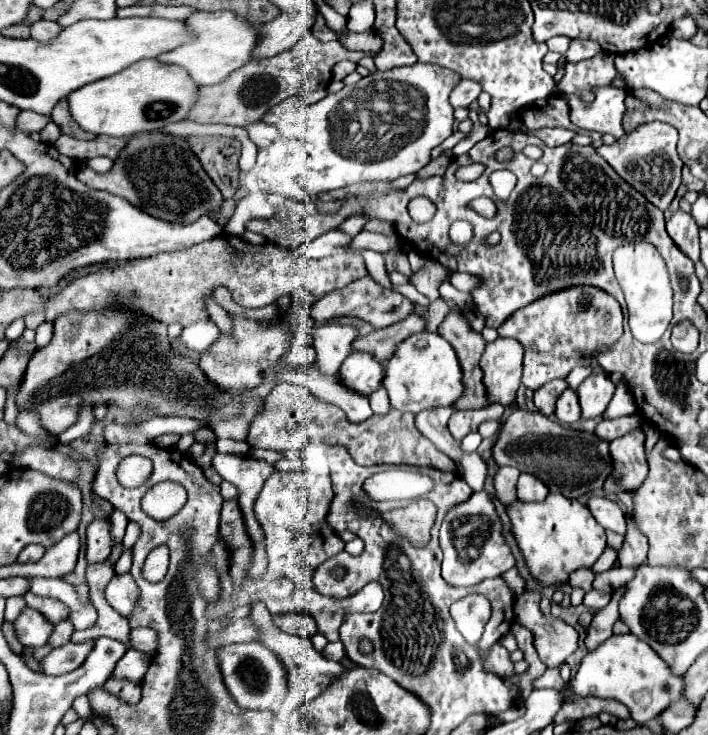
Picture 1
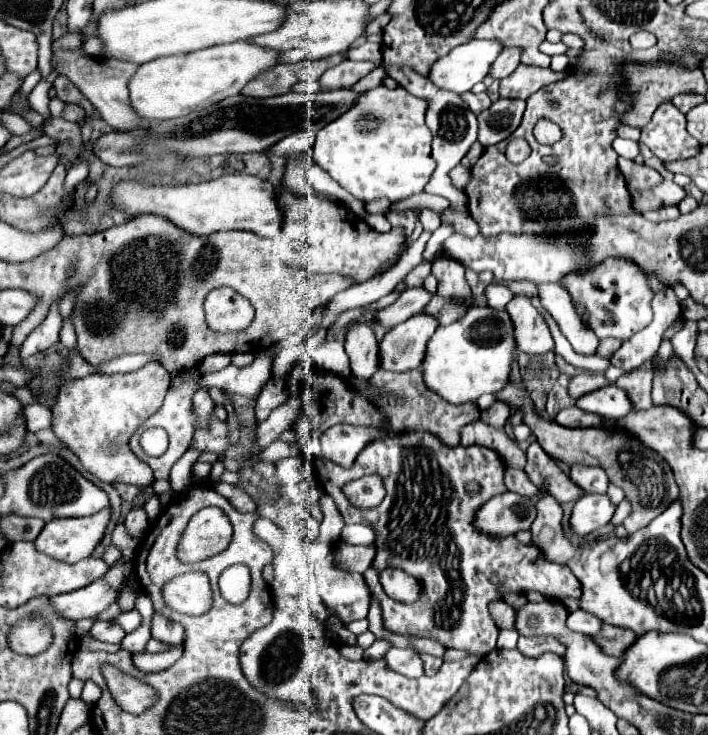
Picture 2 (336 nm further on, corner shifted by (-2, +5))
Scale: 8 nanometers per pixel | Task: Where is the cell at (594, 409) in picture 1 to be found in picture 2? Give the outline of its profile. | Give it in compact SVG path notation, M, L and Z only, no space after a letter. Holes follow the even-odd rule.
M606 258L594 268L594 272L586 272L582 276L570 274L562 284L566 284L574 304L586 306L590 312L590 326L598 338L618 338L628 342L652 320L652 292L646 284L644 272L626 258Z

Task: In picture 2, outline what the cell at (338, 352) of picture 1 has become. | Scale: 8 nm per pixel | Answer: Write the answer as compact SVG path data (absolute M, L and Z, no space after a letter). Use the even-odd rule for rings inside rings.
M422 286L420 288L406 288L394 304L390 304L374 314L374 322L378 322L384 328L392 328L392 326L412 318L414 314L418 314L424 308L424 304L428 304L430 298L432 296Z

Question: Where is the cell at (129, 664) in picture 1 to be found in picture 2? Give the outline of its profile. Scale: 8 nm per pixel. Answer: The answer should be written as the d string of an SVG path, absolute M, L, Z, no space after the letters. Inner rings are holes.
M156 614L152 618L152 638L168 646L178 646L182 644L182 626Z

